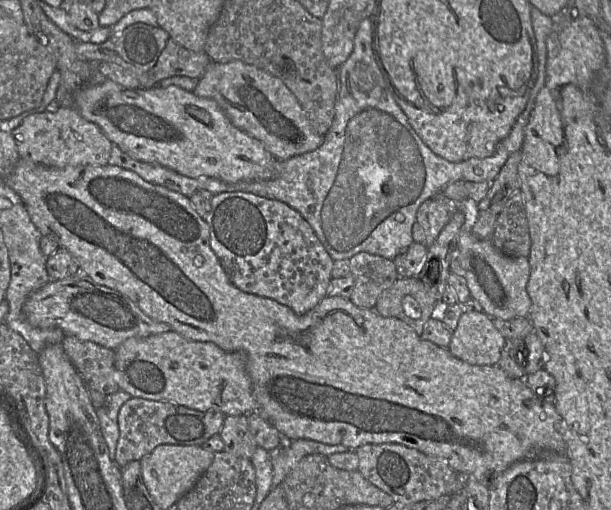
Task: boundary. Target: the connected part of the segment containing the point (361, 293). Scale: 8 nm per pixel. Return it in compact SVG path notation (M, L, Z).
M360 252L349 259L349 264L355 280L350 300L360 308L374 310L380 294L399 278L394 261Z

